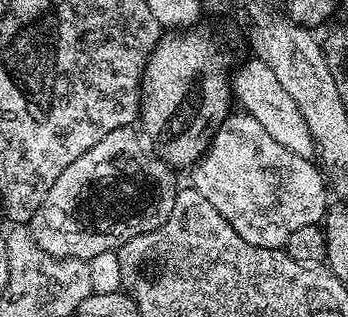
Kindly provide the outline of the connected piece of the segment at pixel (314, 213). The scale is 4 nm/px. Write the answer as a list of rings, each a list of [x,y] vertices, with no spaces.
[[[230,113],[220,129],[213,134],[208,149],[192,168],[191,185],[196,191],[203,193],[203,197],[207,197],[207,201],[211,201],[211,205],[215,205],[219,213],[223,213],[231,229],[235,229],[235,233],[239,233],[243,241],[260,247],[284,248],[297,229],[320,224],[324,220],[327,210],[326,177],[313,159],[304,159],[279,145],[279,141],[275,141],[255,117],[246,113],[238,114]]]

